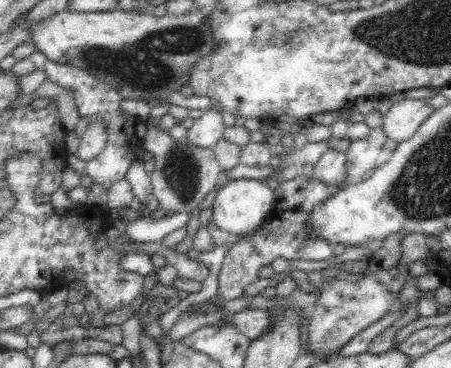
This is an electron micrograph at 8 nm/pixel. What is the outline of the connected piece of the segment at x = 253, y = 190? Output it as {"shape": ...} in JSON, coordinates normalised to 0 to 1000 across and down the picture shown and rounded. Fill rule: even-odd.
{"shape":[[[532,484],[490,497],[461,554],[470,560],[468,598],[475,609],[519,647],[550,636],[581,603],[608,560],[608,524],[581,489]]]}

